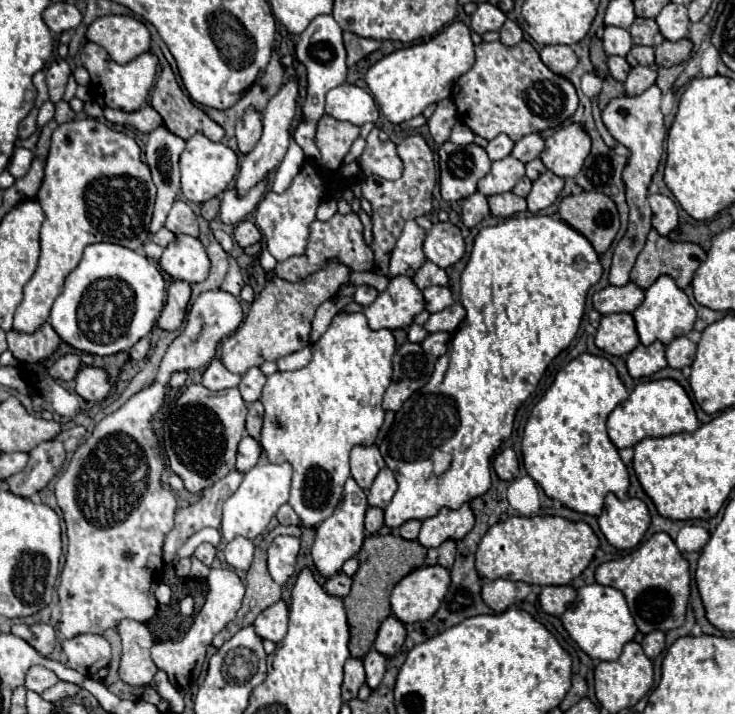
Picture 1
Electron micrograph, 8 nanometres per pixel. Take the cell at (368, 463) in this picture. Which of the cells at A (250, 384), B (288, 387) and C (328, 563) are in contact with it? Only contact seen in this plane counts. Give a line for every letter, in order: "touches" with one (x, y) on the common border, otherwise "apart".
A: apart
B: touches (351, 450)
C: touches (357, 484)

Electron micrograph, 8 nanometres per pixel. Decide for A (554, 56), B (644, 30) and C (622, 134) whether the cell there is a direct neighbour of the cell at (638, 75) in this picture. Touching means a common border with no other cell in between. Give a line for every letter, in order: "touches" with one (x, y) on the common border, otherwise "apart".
A: apart
B: apart
C: touches (640, 93)

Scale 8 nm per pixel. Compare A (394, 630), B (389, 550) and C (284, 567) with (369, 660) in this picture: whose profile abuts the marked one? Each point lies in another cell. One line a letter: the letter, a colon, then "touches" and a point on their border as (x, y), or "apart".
A: touches (380, 653)
B: touches (366, 653)
C: apart

